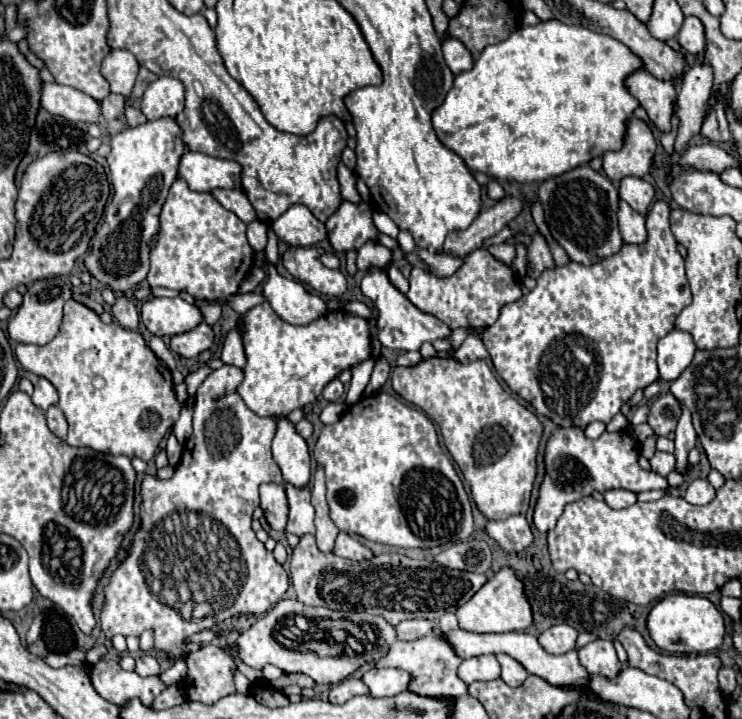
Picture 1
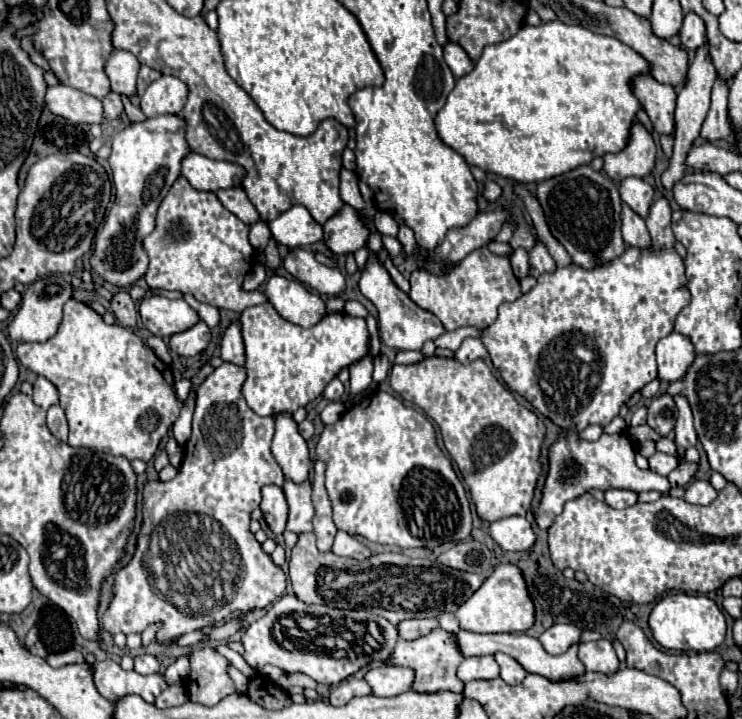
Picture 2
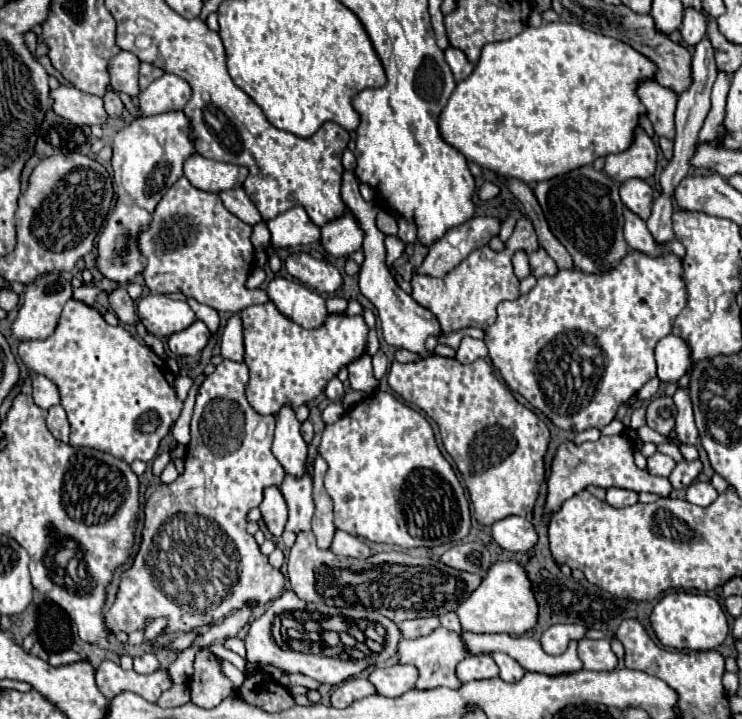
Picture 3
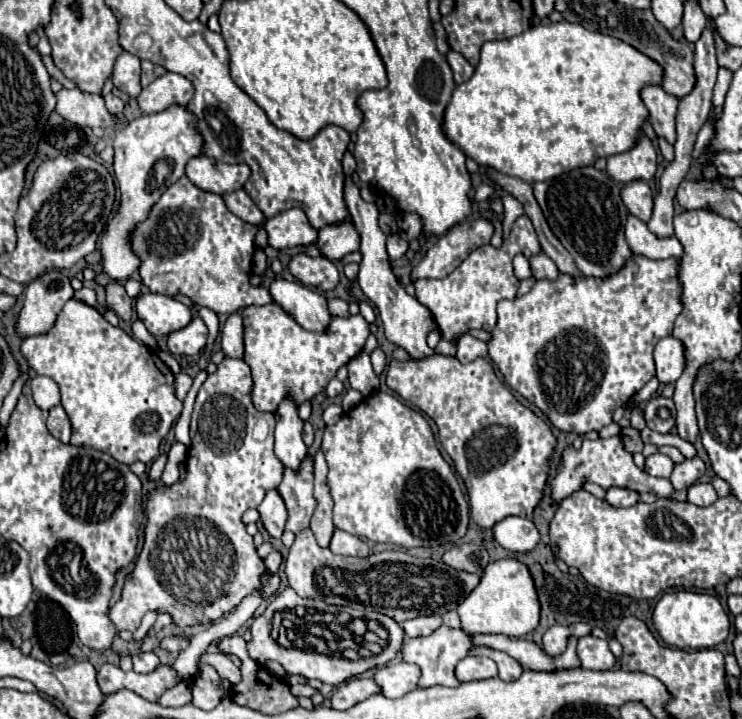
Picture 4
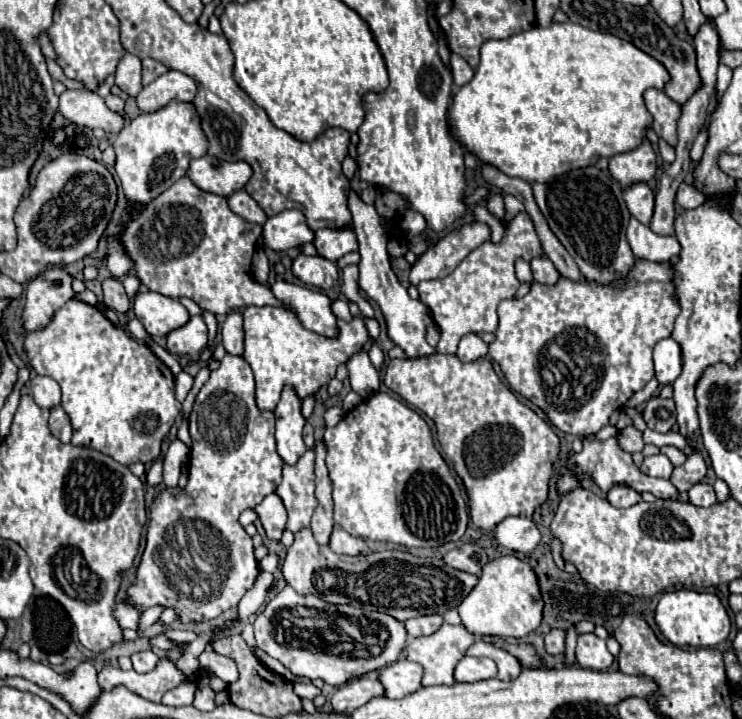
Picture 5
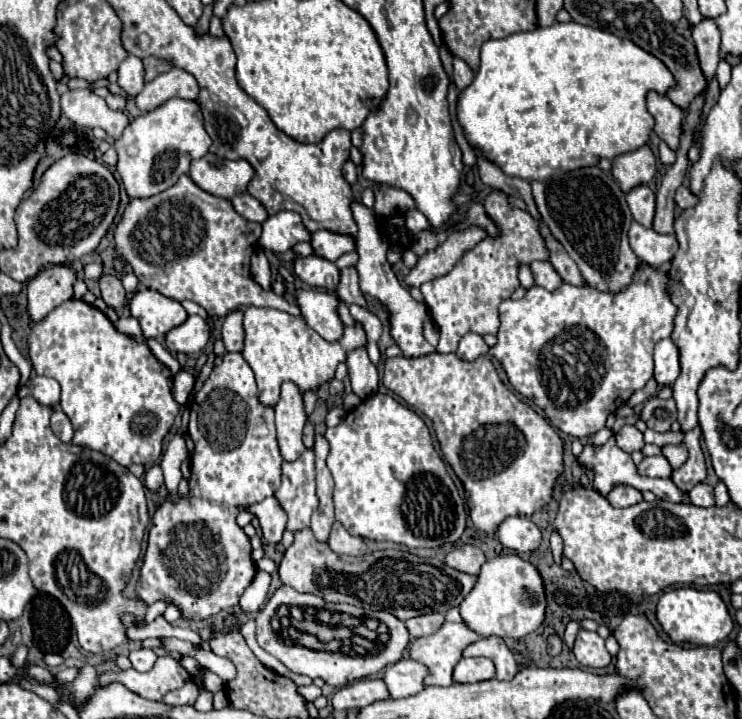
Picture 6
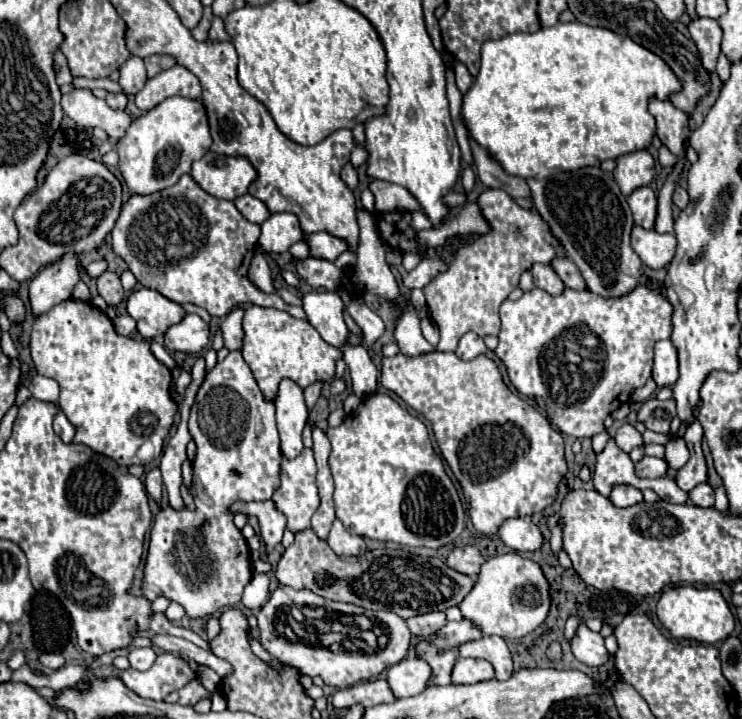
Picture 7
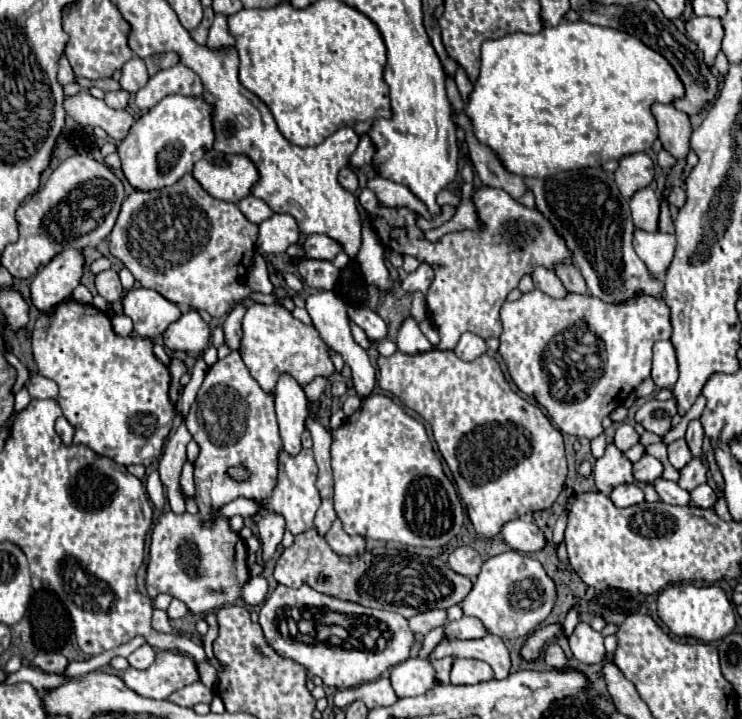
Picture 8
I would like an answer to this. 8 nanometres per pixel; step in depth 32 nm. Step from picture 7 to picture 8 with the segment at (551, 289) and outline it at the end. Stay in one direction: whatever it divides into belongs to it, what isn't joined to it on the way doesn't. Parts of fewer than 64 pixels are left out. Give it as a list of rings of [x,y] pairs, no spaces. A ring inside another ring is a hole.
[[[538,266],[538,268],[532,272],[532,280],[534,280],[534,286],[536,286],[538,290],[542,290],[544,294],[548,294],[548,296],[552,296],[552,298],[564,298],[564,296],[568,294],[566,288],[560,284],[558,276],[556,276],[554,272],[542,268],[542,266]]]

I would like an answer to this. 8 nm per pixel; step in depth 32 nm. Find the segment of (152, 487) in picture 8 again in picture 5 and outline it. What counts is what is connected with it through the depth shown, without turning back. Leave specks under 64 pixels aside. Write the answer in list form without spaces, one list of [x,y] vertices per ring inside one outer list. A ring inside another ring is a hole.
[[[156,460],[156,462],[152,464],[152,468],[146,472],[146,482],[148,482],[150,486],[162,484],[162,460]]]

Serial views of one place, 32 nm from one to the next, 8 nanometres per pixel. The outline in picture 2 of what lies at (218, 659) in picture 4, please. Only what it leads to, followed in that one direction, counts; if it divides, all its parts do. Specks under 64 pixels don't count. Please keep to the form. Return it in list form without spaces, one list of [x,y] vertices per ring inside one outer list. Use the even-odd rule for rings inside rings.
[[[228,664],[228,676],[234,680],[234,686],[236,686],[238,692],[244,692],[244,690],[246,690],[246,682],[248,682],[248,678],[246,678],[238,668],[234,668],[232,664]]]

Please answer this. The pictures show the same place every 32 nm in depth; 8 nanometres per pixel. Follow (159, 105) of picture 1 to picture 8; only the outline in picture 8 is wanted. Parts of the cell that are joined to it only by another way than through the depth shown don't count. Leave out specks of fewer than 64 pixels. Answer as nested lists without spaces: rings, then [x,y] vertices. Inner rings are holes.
[[[182,62],[174,64],[172,68],[156,72],[150,82],[136,94],[136,104],[142,110],[152,108],[158,104],[166,94],[184,94],[184,96],[198,96],[202,94],[202,80]]]

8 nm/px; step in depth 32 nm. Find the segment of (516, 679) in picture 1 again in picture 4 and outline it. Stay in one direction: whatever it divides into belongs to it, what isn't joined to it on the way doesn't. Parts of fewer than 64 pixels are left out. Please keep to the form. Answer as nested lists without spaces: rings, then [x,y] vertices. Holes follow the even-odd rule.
[[[472,646],[470,656],[488,656],[496,662],[500,674],[498,678],[504,680],[504,682],[510,682],[510,680],[516,680],[520,674],[522,674],[522,666],[518,664],[518,660],[514,660],[512,656],[508,656],[506,652],[500,652],[500,650],[494,650],[494,648],[484,648],[484,646]]]

